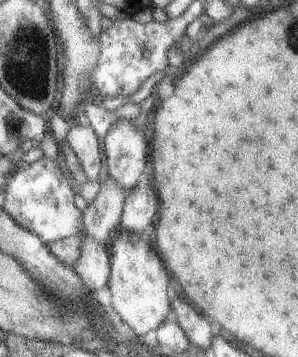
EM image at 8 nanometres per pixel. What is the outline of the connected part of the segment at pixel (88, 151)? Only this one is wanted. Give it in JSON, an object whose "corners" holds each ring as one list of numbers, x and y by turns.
{"corners":[[75,120,68,123,65,144,76,156,87,181,96,181,100,172,100,150,97,136,88,126,80,126]]}

